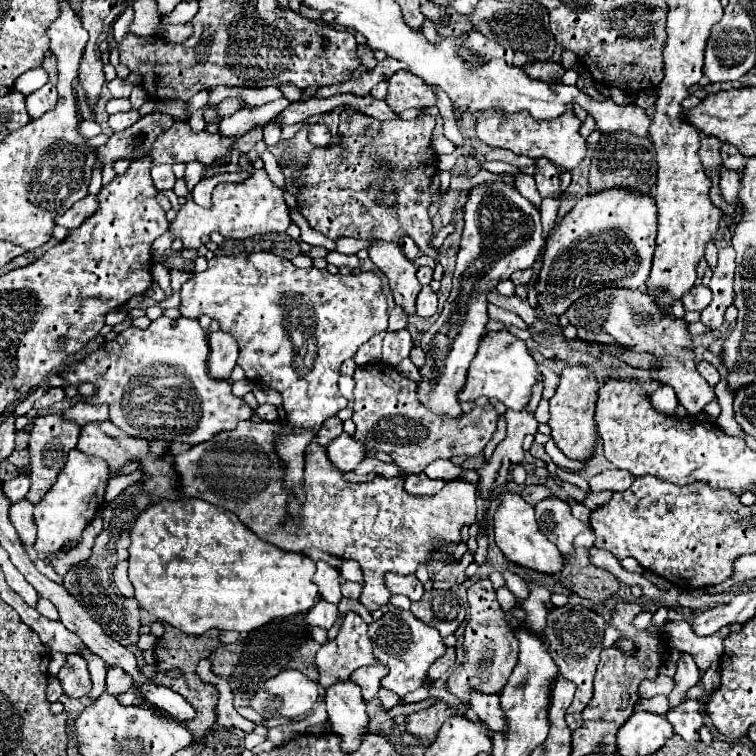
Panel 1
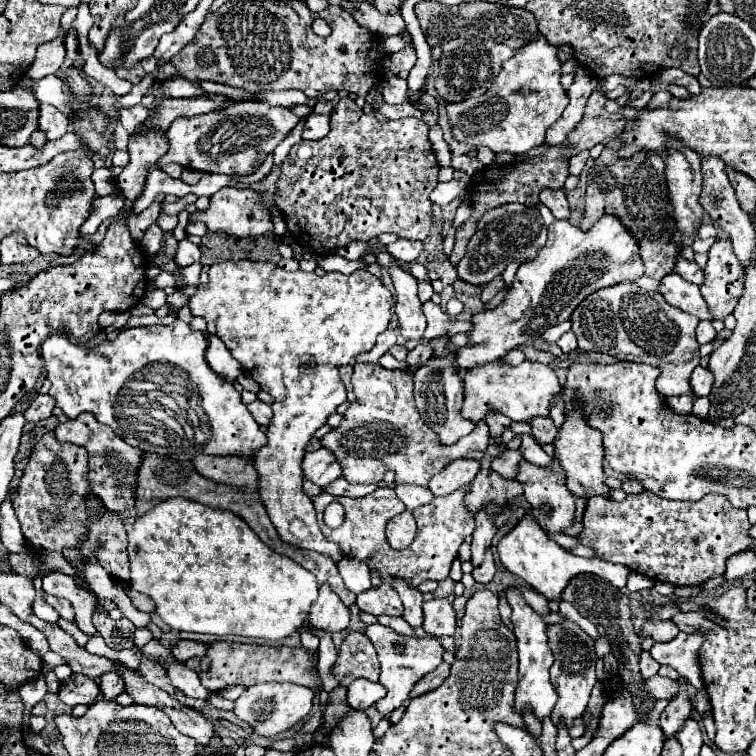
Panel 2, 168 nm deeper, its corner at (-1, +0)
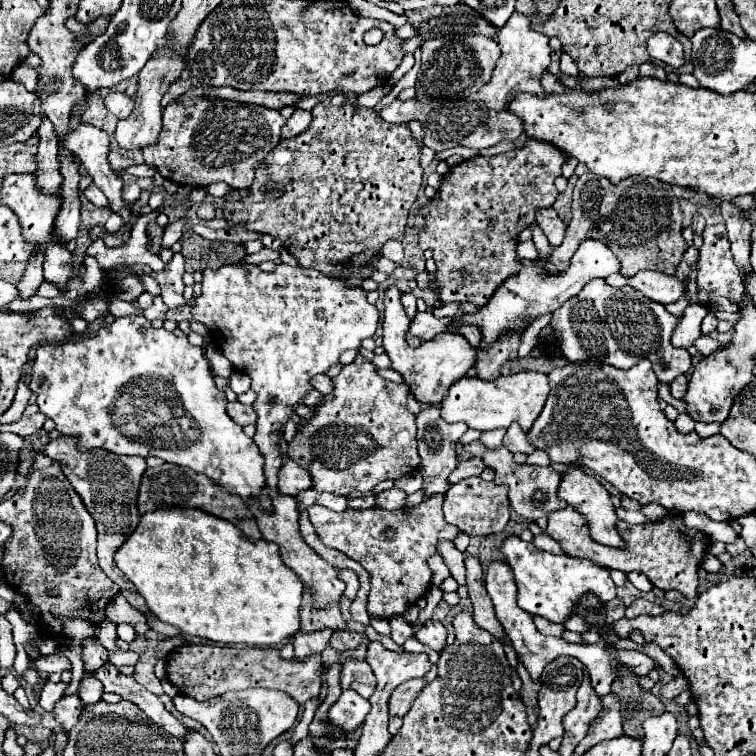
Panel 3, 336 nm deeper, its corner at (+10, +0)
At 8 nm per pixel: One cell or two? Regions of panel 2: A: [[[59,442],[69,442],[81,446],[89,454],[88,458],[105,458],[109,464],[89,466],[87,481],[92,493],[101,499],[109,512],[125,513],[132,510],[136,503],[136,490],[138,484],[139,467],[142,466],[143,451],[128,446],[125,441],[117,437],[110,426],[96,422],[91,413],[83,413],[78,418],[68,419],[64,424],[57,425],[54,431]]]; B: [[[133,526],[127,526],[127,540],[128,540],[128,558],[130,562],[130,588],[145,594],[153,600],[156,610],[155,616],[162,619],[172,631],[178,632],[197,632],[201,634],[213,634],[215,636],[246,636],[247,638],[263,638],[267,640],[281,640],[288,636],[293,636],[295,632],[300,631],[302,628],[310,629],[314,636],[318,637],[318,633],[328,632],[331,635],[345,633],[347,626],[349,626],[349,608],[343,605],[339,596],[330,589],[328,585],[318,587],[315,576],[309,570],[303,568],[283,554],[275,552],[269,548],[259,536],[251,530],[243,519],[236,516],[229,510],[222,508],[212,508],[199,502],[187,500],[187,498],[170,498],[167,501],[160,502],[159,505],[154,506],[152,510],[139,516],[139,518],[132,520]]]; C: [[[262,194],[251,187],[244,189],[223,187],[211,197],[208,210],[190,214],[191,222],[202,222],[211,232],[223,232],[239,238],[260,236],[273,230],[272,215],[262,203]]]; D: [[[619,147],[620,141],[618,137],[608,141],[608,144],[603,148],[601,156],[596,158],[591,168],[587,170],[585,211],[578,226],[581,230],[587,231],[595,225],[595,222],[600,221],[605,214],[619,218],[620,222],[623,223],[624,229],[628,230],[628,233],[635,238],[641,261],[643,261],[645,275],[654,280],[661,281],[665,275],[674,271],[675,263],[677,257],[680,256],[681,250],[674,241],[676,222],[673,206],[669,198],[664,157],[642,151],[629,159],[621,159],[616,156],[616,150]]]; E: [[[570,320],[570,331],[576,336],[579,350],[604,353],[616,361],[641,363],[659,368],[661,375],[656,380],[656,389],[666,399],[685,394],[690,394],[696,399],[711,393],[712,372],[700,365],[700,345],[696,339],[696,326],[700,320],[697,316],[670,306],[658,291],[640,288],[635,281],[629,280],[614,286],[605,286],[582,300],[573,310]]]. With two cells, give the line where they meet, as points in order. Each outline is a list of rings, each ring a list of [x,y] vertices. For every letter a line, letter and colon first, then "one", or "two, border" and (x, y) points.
A: one
B: two, border (319, 587), (317, 596), (308, 609), (305, 627)
C: one
D: one
E: two, border (699, 364), (687, 379), (691, 395)

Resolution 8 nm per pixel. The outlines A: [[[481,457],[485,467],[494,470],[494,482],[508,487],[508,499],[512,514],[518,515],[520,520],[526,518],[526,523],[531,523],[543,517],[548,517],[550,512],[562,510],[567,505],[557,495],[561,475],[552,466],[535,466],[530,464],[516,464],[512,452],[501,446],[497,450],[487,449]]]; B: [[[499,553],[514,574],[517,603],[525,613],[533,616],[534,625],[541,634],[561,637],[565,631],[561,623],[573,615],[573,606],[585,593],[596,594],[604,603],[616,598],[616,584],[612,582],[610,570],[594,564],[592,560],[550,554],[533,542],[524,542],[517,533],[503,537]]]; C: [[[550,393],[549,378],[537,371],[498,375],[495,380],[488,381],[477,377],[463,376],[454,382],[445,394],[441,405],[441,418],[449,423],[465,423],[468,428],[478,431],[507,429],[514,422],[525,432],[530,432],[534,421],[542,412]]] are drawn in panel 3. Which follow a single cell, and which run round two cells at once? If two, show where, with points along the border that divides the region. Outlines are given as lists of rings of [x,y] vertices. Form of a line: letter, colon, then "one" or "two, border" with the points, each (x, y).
A: one
B: two, border (533, 616), (541, 615), (551, 621), (560, 623)
C: one

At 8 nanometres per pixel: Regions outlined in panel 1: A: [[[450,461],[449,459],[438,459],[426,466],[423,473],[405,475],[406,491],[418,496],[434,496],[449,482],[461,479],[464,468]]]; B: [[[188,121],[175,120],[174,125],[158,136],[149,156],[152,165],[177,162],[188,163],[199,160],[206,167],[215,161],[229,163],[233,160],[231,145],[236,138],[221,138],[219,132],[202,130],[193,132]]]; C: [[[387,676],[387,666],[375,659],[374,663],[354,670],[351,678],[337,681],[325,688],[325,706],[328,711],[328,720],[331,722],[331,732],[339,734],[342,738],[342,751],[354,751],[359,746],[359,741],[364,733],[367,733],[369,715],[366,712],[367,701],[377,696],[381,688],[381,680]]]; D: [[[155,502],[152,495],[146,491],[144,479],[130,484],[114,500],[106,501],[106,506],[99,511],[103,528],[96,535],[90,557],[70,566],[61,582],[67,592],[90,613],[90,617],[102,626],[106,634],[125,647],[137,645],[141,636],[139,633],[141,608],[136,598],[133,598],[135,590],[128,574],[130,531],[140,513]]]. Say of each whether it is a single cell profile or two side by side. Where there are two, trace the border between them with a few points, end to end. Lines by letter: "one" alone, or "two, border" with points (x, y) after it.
A: two, border (423, 473), (430, 478), (441, 478), (449, 481)
B: one
C: two, border (351, 678), (360, 689), (361, 695), (366, 701)
D: two, border (126, 559), (122, 559), (113, 568), (113, 582), (123, 595), (132, 597)

